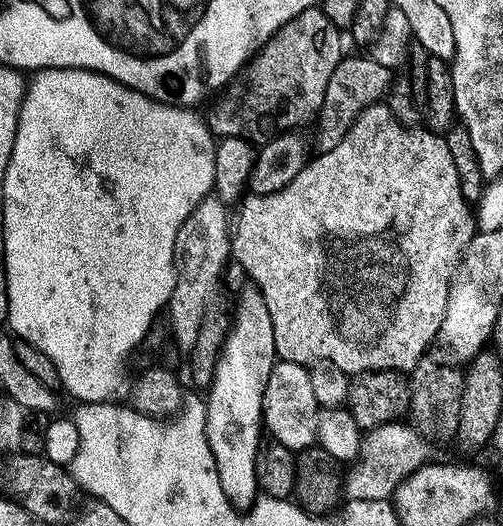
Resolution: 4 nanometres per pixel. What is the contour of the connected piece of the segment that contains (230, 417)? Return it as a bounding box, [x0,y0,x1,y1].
[205,285,276,509]

